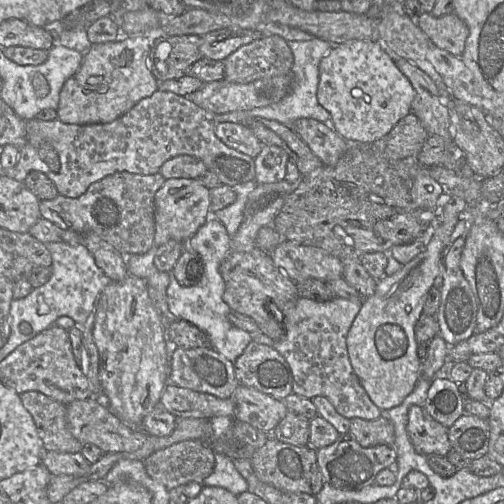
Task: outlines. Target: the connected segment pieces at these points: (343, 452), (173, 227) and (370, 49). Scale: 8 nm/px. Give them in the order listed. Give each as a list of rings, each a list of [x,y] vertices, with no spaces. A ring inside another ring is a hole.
[[[350,433],[340,434],[331,445],[317,449],[317,464],[324,483],[340,490],[359,491],[375,484],[377,474],[383,469],[392,469],[396,458],[397,454],[393,446],[362,447]]]
[[[199,179],[165,180],[154,197],[154,246],[156,248],[170,240],[186,242],[206,223],[211,215],[209,191]]]
[[[379,41],[333,45],[320,60],[317,100],[329,112],[334,130],[346,141],[371,143],[385,138],[411,112],[414,97],[410,81]]]

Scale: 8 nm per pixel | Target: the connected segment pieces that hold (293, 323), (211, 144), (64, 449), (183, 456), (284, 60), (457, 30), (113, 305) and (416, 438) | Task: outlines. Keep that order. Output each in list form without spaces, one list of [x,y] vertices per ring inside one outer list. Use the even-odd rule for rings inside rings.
[[[299,296],[284,306],[285,338],[277,340],[273,348],[285,358],[291,369],[294,394],[308,399],[323,396],[348,419],[376,420],[381,417],[382,410],[372,402],[354,373],[346,344],[347,334],[362,304],[363,298],[335,297],[327,302],[317,302]]]
[[[158,89],[150,97],[143,98],[128,112],[107,124],[67,124],[58,118],[52,121],[37,118],[28,120],[26,122],[27,143],[20,149],[18,162],[13,168],[3,170],[2,173],[9,178],[24,182],[31,171],[40,171],[55,184],[60,195],[77,198],[85,193],[92,183],[115,173],[153,175],[158,173],[161,166],[169,159],[179,155],[189,155],[201,160],[208,171],[217,175],[222,185],[234,187],[254,181],[256,177],[254,159],[226,146],[218,139],[215,135],[216,124],[215,116],[194,104],[189,97]],[[41,143],[50,143],[55,148],[60,160],[58,172],[52,171],[40,158],[38,149]]]
[[[37,391],[19,395],[23,406],[33,417],[38,435],[44,444],[44,451],[62,453],[82,451],[83,444],[69,430],[66,405]]]
[[[185,440],[153,453],[143,462],[146,473],[169,491],[193,481],[203,483],[214,470],[215,456],[208,443]]]
[[[262,36],[238,48],[223,63],[224,80],[247,84],[262,78],[291,73],[293,54],[282,37]]]
[[[454,12],[442,17],[434,17],[431,13],[421,13],[416,23],[433,45],[456,57],[462,56],[469,29]]]
[[[128,275],[123,281],[111,282],[104,288],[93,313],[93,338],[99,354],[99,378],[105,403],[122,422],[139,429],[144,417],[159,404],[169,382],[172,353],[172,345],[166,341],[166,331],[143,279]]]
[[[412,405],[409,408],[406,431],[418,454],[446,456],[452,450],[448,429],[433,419],[423,406]]]

